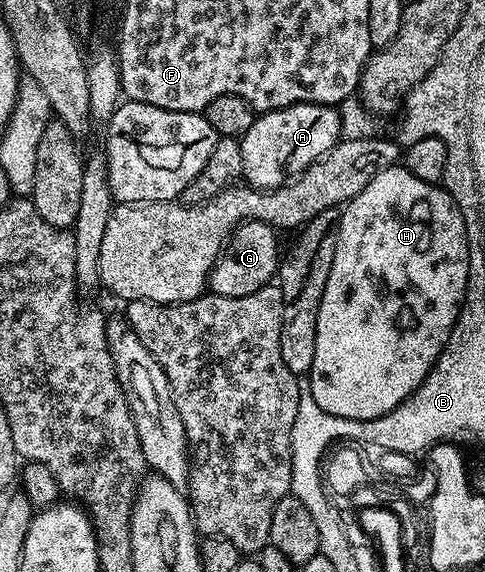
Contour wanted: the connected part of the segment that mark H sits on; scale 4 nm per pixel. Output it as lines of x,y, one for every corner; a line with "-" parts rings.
400,164
379,171
341,209
335,259
319,303
315,359
308,371
311,395
323,412
352,421
390,413
433,370
469,290
469,244
463,215
440,184
423,183

